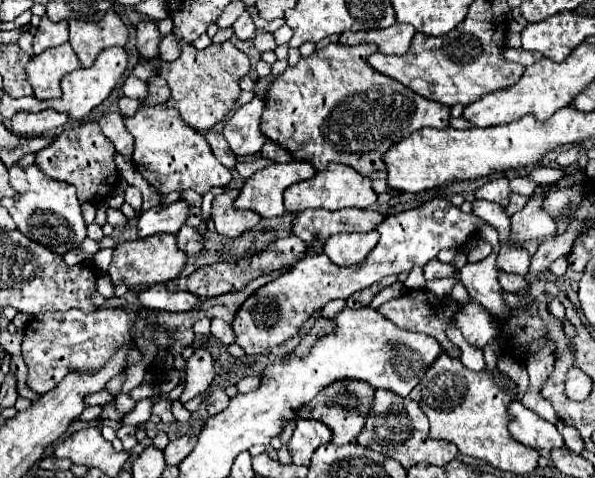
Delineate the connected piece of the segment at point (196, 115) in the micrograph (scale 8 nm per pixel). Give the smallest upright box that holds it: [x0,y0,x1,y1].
[158,41,250,131]

